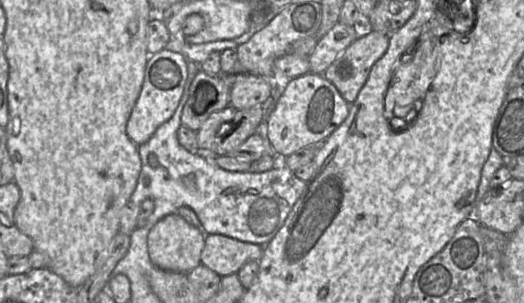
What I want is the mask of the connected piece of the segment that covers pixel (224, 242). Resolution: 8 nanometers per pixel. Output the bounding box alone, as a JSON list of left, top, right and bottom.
[201,234,263,277]

